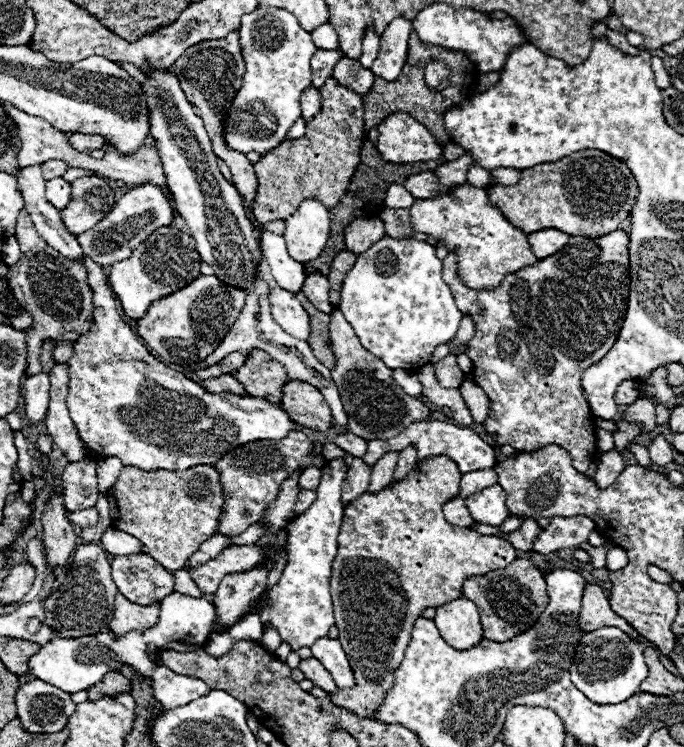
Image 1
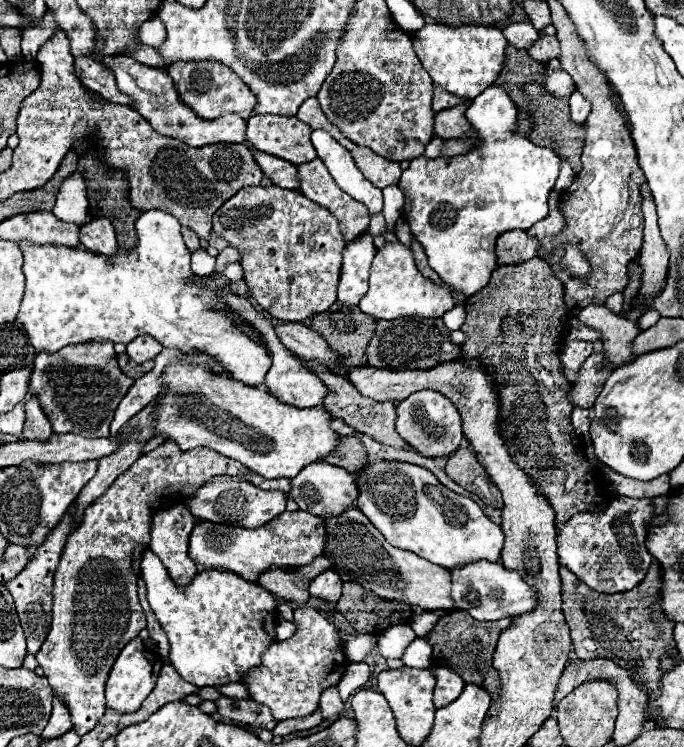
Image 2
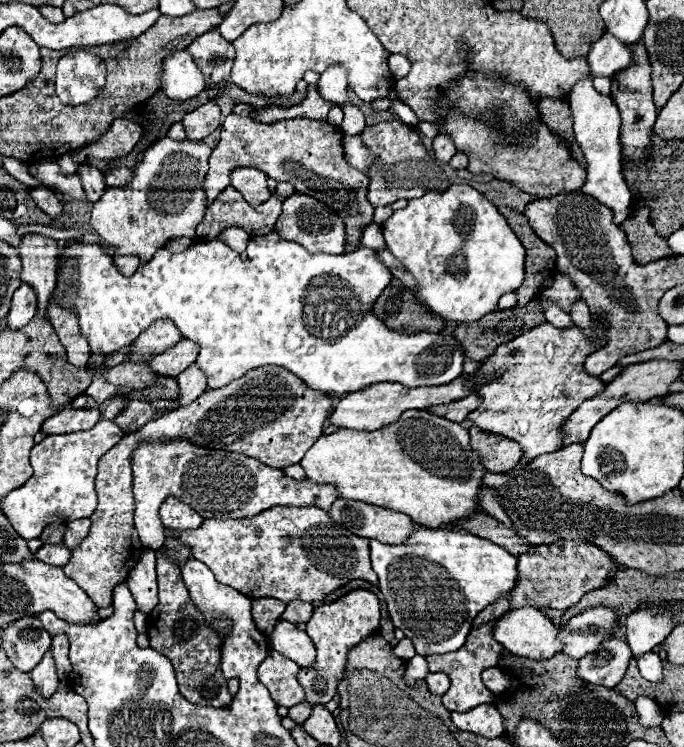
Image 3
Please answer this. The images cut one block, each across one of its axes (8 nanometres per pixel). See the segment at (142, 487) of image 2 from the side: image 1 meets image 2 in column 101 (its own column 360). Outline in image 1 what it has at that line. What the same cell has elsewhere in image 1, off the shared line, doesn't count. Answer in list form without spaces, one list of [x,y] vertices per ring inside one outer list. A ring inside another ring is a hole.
[[[436,456],[424,464],[422,472],[414,468],[404,482],[396,482],[378,494],[366,492],[346,506],[338,536],[338,554],[332,562],[330,584],[340,642],[350,660],[356,684],[350,690],[340,690],[330,696],[340,708],[348,708],[356,716],[374,720],[374,712],[382,706],[386,692],[394,684],[394,674],[404,660],[414,620],[422,614],[422,610],[460,598],[462,584],[470,576],[506,568],[512,560],[516,560],[516,550],[510,542],[498,536],[482,536],[474,530],[458,528],[446,522],[442,504],[458,492],[460,472],[456,464],[444,456]]]

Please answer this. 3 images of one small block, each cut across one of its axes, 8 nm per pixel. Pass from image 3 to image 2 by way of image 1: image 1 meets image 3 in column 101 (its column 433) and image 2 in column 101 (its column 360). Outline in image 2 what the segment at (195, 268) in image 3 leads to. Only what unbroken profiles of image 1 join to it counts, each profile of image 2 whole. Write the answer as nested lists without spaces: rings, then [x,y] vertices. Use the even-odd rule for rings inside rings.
[[[148,210],[136,220],[136,244],[132,248],[120,248],[118,254],[104,256],[90,250],[78,250],[72,246],[56,244],[32,244],[18,242],[24,252],[24,276],[26,294],[16,322],[26,330],[30,344],[36,352],[56,352],[64,346],[82,342],[112,342],[128,344],[140,334],[150,334],[160,340],[164,348],[176,348],[184,354],[204,352],[212,356],[230,378],[248,386],[262,386],[272,364],[270,352],[244,334],[230,318],[230,304],[220,296],[220,290],[232,292],[230,280],[224,276],[208,276],[206,282],[194,282],[196,274],[190,270],[190,250],[186,248],[180,222],[162,210]]]

